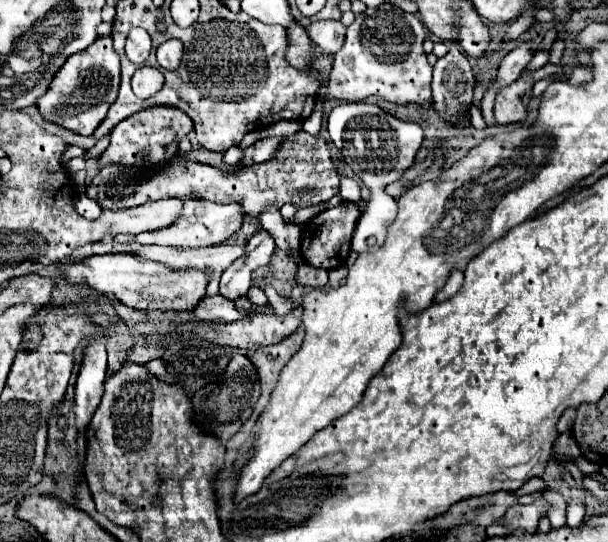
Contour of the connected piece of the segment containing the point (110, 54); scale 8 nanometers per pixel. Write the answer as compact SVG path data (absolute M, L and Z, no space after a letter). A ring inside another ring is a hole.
M110 37L96 39L86 51L74 53L54 77L48 93L38 99L44 119L58 123L74 133L92 135L104 121L110 105L114 103L120 87L120 55L112 47Z

